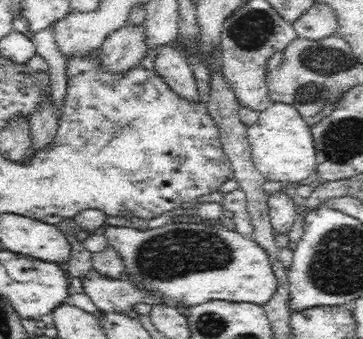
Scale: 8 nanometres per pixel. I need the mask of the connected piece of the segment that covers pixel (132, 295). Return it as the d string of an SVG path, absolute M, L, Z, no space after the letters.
M91 269L81 278L82 291L88 294L89 298L98 308L98 313L115 312L127 315L133 306L139 302L151 306L161 303L159 293L145 291L131 281L131 277L123 274L123 277L109 278L95 269Z

